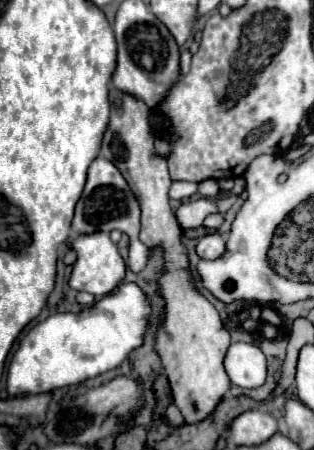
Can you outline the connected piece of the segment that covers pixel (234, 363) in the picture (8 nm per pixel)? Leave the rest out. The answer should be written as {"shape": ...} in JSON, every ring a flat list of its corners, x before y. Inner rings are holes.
{"shape":[[233,342,223,360,231,384,241,388,259,388,267,378,267,360,255,344]]}

